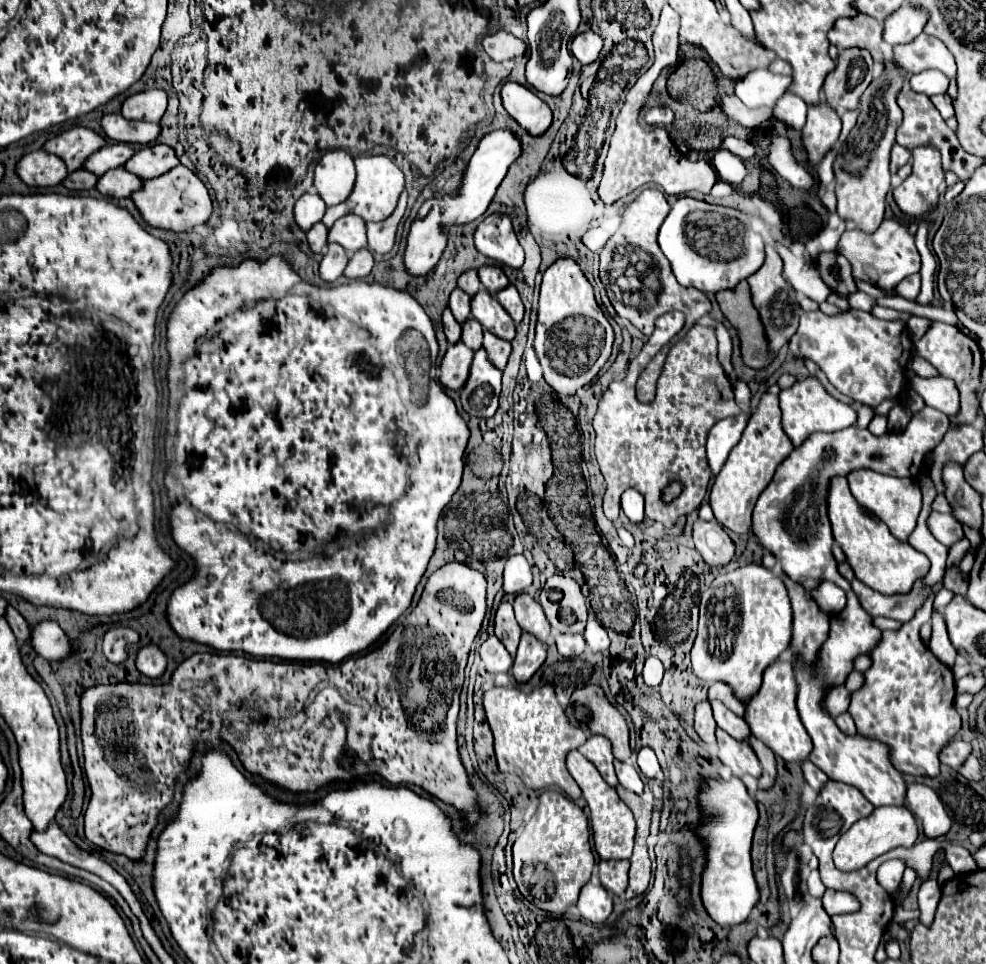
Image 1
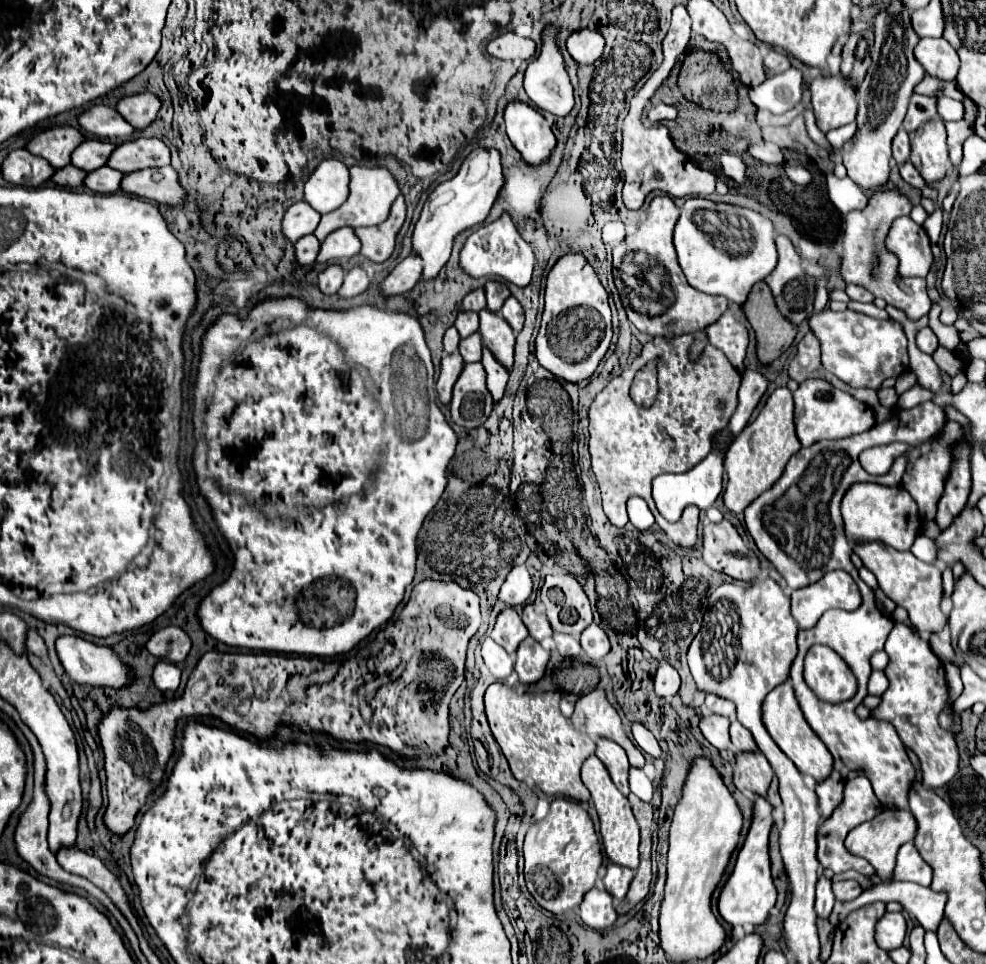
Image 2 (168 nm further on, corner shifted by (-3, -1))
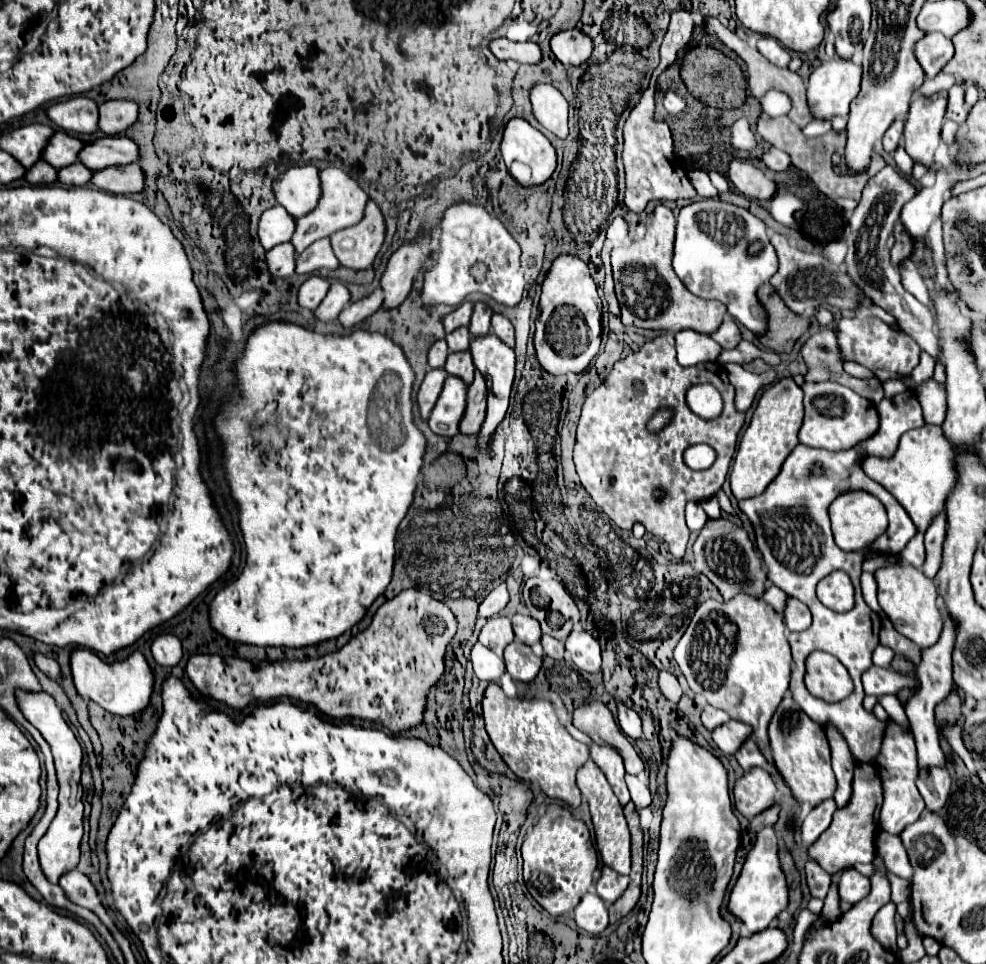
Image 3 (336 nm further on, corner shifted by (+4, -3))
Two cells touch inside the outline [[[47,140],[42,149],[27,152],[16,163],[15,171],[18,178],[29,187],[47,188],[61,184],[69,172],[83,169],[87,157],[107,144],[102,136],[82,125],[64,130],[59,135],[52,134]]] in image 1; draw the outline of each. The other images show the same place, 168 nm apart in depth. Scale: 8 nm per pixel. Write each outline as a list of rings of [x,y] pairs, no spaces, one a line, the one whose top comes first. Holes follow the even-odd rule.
[[[82,125],[64,130],[59,135],[52,134],[47,140],[43,150],[60,157],[69,172],[83,169],[87,157],[107,144],[102,136]]]
[[[43,148],[24,154],[16,163],[15,171],[25,185],[38,188],[61,184],[69,174],[64,161]]]

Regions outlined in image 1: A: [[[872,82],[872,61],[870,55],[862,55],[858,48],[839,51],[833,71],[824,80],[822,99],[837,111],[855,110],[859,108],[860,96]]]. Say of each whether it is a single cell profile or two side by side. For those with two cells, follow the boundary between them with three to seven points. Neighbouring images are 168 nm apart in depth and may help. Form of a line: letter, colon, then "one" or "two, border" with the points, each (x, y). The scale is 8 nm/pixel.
A: one

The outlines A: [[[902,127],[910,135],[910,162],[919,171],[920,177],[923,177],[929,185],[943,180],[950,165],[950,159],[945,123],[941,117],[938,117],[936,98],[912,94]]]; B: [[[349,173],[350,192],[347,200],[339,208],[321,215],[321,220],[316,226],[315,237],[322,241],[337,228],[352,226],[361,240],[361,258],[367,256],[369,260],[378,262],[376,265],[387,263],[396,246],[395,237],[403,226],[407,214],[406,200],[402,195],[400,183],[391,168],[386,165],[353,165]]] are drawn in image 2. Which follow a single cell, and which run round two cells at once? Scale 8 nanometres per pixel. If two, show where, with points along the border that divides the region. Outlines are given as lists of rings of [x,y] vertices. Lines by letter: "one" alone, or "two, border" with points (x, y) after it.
A: two, border (937, 117), (927, 121), (910, 135)
B: two, border (401, 195), (395, 199), (388, 215), (382, 222), (376, 225), (359, 226), (355, 229)

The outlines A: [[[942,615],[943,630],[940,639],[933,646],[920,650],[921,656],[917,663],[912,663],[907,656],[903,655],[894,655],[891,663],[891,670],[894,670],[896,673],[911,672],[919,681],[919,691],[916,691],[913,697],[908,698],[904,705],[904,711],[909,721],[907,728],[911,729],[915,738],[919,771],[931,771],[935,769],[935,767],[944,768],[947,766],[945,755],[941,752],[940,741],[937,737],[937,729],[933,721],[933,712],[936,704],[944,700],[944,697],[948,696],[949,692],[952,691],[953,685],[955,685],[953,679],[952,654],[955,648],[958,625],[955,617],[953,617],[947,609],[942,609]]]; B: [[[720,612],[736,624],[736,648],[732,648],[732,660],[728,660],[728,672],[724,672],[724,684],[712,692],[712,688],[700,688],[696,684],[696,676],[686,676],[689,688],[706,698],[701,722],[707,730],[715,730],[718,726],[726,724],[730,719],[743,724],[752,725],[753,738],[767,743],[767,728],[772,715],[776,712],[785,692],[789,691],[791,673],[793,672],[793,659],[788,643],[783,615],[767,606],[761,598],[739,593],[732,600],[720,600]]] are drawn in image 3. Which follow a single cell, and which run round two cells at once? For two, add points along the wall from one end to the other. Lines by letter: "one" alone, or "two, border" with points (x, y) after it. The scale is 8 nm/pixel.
A: one
B: two, border (704, 704), (706, 703), (721, 709), (730, 718)

